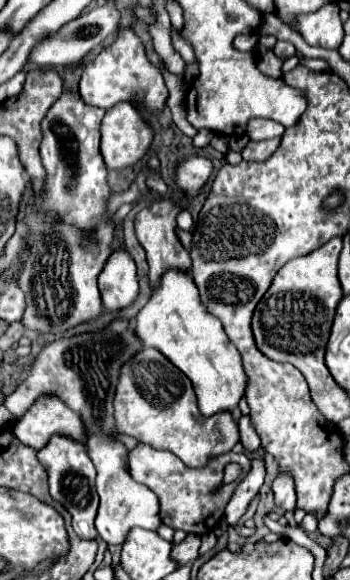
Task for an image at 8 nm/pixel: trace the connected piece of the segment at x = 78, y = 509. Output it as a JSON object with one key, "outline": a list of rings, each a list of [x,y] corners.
{"outline":[[[55,436],[55,438],[51,438],[51,442],[43,450],[37,452],[37,456],[49,474],[51,496],[57,502],[61,502],[73,518],[73,530],[83,540],[95,540],[97,530],[93,526],[93,520],[97,516],[99,496],[95,490],[95,466],[83,448],[85,446],[79,442],[73,442],[73,440],[63,438],[63,436]]]}

